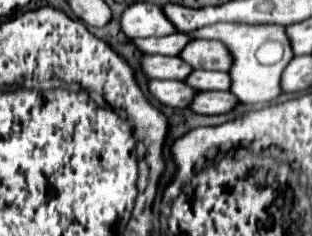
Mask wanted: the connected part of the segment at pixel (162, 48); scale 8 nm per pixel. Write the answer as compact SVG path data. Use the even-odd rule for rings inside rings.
M175 32L171 36L163 36L163 38L135 38L131 40L135 44L135 48L143 54L163 54L163 56L177 56L179 48L183 48L183 44L187 44L187 36Z

